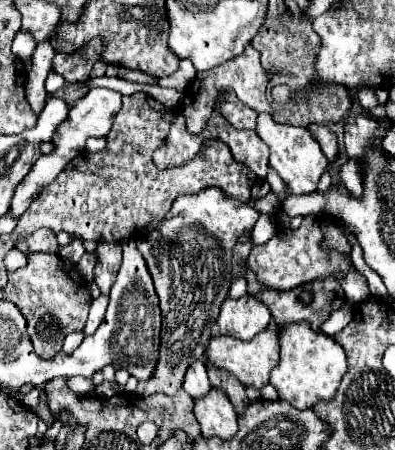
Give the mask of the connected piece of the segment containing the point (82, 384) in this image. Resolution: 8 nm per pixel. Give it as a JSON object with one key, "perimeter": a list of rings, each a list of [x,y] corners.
{"perimeter":[[[82,376],[68,378],[68,386],[70,386],[72,392],[76,392],[76,394],[80,394],[80,396],[82,396],[82,394],[88,394],[88,392],[94,390],[92,380],[90,380],[90,378],[82,378]]]}

